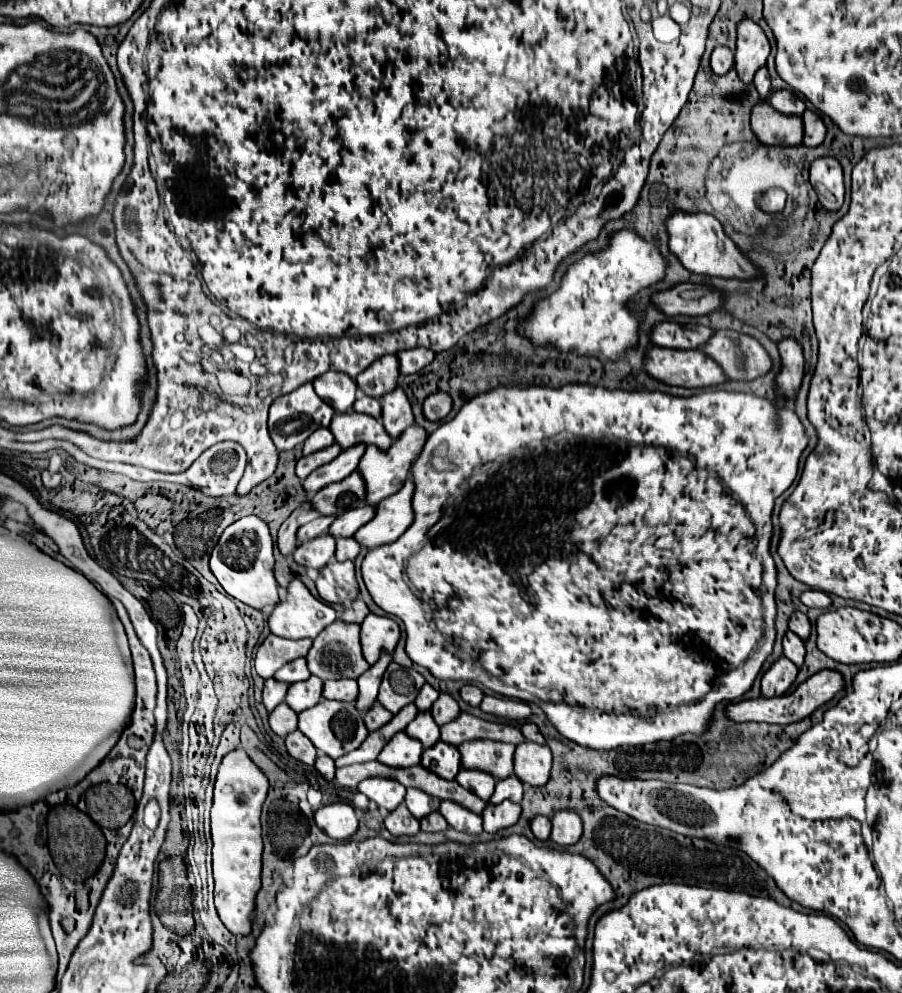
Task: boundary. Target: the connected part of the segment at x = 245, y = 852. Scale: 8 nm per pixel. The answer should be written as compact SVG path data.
M245 749L229 751L217 773L213 809L211 809L211 837L213 837L213 877L215 877L215 907L221 923L233 935L251 933L251 913L255 895L261 889L261 809L267 799L269 779L257 769Z

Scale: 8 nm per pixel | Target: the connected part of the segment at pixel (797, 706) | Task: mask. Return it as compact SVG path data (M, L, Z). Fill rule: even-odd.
M821 669L819 673L815 673L815 677L809 677L807 681L803 681L793 693L789 695L781 695L781 697L759 697L759 699L745 699L739 703L729 703L725 707L725 715L733 721L765 721L765 723L779 723L779 725L789 725L795 723L803 717L809 717L817 707L825 705L827 701L831 701L839 691L845 689L845 679L839 671L833 669Z

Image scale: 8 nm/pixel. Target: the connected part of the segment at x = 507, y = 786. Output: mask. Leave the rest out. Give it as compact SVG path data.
M511 775L511 777L507 777L507 781L497 781L495 793L489 801L499 803L499 801L505 801L505 799L511 799L511 801L519 803L521 797L523 797L523 783L519 781L519 777Z

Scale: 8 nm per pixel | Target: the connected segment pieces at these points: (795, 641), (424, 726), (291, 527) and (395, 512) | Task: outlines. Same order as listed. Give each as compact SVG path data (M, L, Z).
M787 631L785 637L783 637L783 653L797 667L801 667L803 665L803 659L805 659L805 645L803 645L803 641L799 637L795 637L795 633Z
M419 711L417 717L407 725L405 733L419 739L423 747L433 747L439 741L439 725L435 725L431 711Z
M309 499L305 501L305 505L297 507L297 509L285 519L285 523L283 523L281 529L279 529L277 545L279 545L279 549L281 549L283 555L291 555L291 553L295 551L295 547L297 547L297 529L299 529L297 517L299 517L299 513L303 513L303 511L311 511L311 501L309 501Z
M409 477L397 493L393 493L377 505L377 515L367 525L363 525L363 529L359 529L353 537L367 549L393 543L397 537L401 537L401 533L407 531L407 527L413 521L411 495L413 481Z

